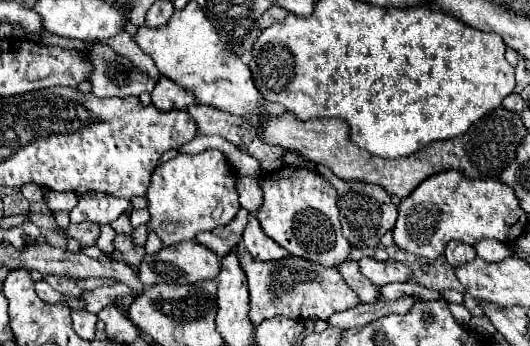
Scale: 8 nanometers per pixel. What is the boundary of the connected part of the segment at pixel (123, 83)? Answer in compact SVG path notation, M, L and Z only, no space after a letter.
M92 44L92 52L88 52L86 56L94 66L90 84L92 92L98 98L126 98L154 90L154 80L146 72L136 68L128 58L116 54L112 48Z

